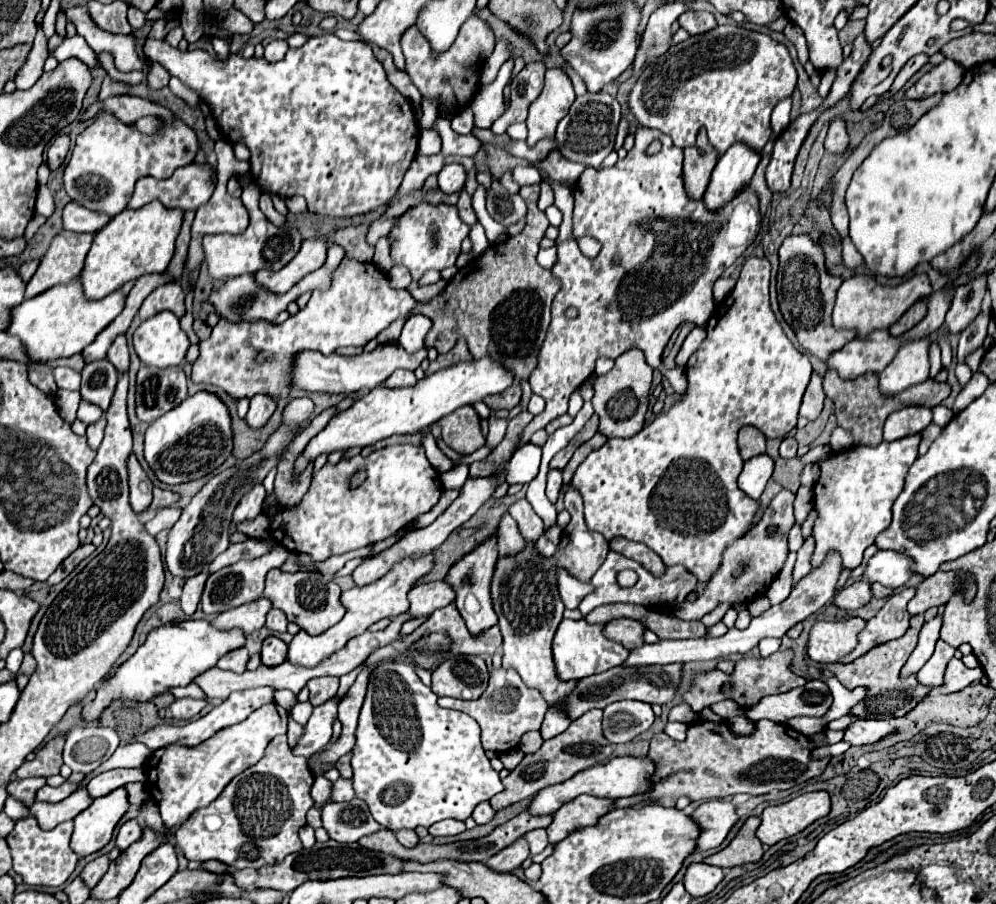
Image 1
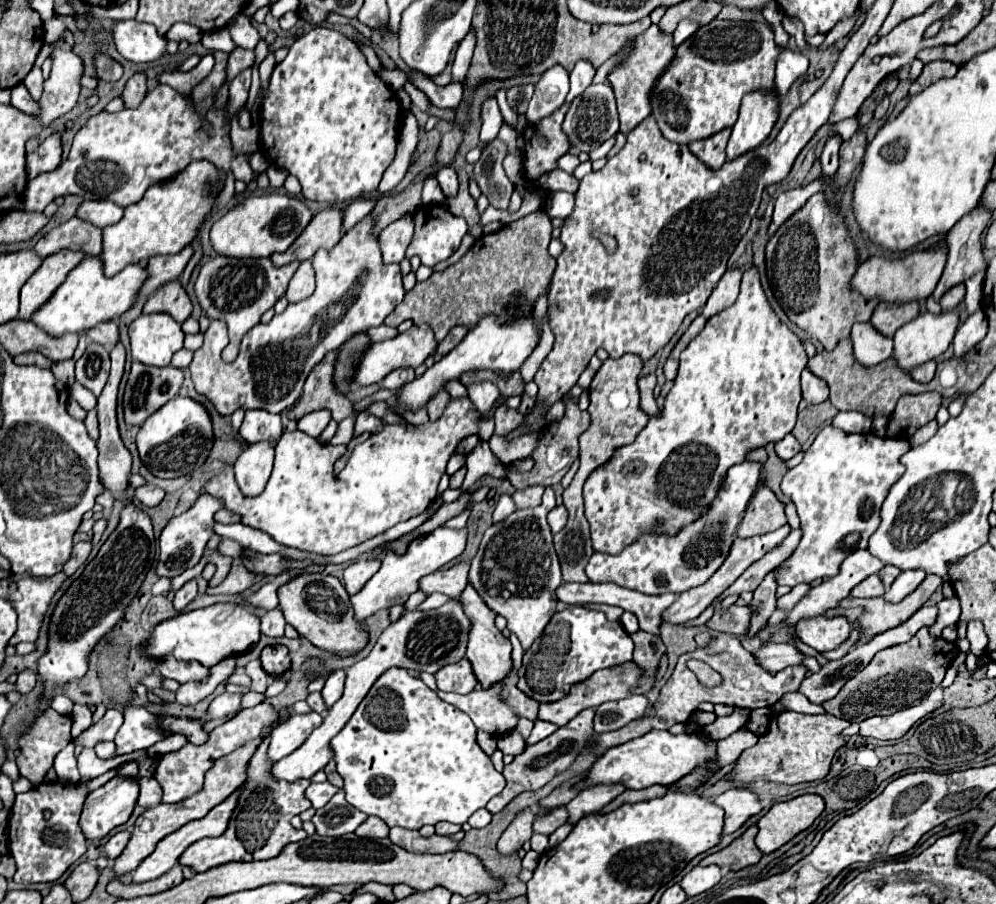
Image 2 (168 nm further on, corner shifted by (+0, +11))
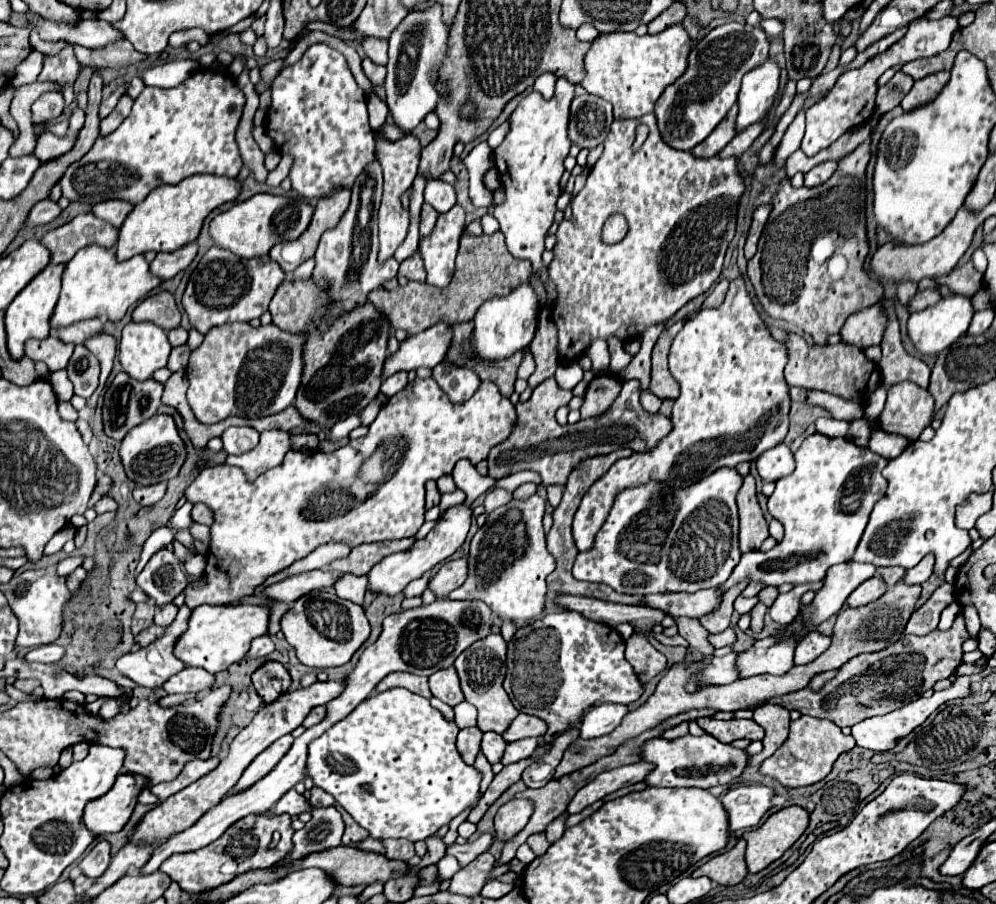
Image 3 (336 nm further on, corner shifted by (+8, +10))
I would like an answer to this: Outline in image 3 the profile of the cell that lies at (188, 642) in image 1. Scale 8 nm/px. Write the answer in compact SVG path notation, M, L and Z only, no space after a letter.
M239 604L239 606L197 606L191 616L187 630L175 642L175 656L187 666L199 666L209 672L221 672L231 664L245 658L249 652L251 640L263 636L269 624L269 610L265 606Z

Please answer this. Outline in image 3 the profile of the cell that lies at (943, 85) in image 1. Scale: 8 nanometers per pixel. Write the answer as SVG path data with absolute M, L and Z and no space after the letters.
M945 70L917 80L913 84L913 88L909 90L909 94L901 100L903 110L913 110L913 106L921 106L925 102L931 102L941 92L941 88L945 86L947 80L949 80L949 72L945 72Z

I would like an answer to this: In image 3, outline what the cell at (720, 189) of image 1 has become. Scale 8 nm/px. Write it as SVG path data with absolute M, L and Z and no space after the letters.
M773 58L765 60L757 70L751 70L743 78L739 92L739 114L735 122L735 132L743 132L747 126L765 120L769 108L773 106L775 94L779 88L779 66Z

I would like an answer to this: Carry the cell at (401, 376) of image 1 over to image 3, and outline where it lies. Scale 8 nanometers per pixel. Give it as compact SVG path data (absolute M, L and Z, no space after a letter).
M397 372L397 374L393 374L393 376L389 376L389 378L383 380L383 384L381 384L381 394L385 394L385 396L391 398L391 396L395 396L399 390L403 390L405 384L407 384L407 372Z

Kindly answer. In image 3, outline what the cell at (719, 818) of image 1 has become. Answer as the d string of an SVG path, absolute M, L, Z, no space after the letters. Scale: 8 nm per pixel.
M741 784L721 796L723 808L729 814L729 830L747 830L755 826L771 808L773 790L763 784Z

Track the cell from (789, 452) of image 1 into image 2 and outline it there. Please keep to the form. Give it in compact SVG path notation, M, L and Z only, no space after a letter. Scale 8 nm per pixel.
M787 435L781 443L775 443L775 453L781 461L789 461L791 457L795 457L801 451L799 441L793 435Z

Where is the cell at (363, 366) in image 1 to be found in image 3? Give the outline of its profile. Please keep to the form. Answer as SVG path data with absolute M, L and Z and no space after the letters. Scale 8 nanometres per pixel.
M435 324L415 336L407 336L395 354L389 354L381 378L387 378L389 374L395 374L399 370L415 370L415 368L433 368L441 358L445 356L445 350L449 348L449 326L447 324Z

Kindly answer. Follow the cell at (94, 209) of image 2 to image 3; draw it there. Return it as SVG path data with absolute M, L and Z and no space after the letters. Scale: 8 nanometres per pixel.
M105 200L105 202L101 202L101 204L95 204L91 212L93 212L97 218L103 218L103 220L109 222L111 226L119 228L121 222L125 220L125 216L127 216L131 210L133 210L133 204L129 204L129 202L123 202L123 200Z

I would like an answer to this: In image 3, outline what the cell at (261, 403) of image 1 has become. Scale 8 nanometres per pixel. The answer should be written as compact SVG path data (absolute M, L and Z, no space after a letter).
M233 426L223 432L223 450L227 454L249 452L259 442L259 432L251 426Z

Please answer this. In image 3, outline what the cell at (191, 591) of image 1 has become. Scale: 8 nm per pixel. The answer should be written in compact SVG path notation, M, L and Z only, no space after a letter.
M173 602L161 606L161 610L155 614L155 624L159 624L159 626L171 624L171 622L175 620L175 616L177 616L177 610L179 610L179 608L177 608Z

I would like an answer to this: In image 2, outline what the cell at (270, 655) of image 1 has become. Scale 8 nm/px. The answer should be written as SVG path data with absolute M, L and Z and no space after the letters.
M283 645L265 647L261 653L261 665L267 675L271 675L275 679L283 677L291 669L291 659L289 659L287 647L283 647Z

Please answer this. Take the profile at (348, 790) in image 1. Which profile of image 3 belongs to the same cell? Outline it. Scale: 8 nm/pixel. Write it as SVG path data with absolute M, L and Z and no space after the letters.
M289 790L273 808L271 808L271 814L291 814L291 816L297 816L301 812L307 812L311 808L309 800L305 798L305 794L299 794L297 790Z

